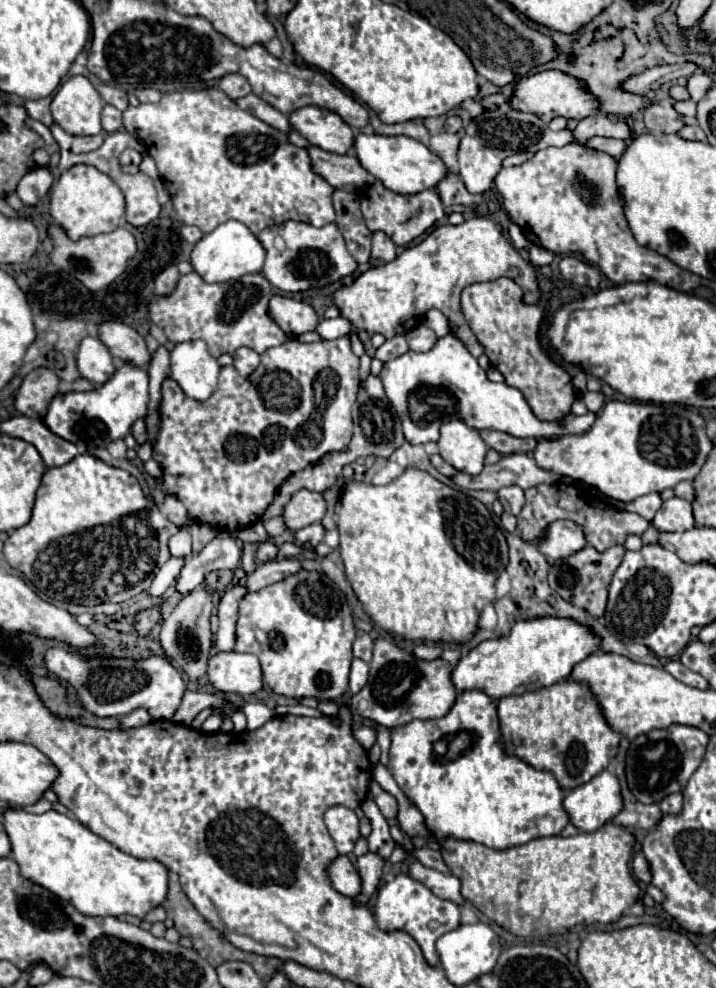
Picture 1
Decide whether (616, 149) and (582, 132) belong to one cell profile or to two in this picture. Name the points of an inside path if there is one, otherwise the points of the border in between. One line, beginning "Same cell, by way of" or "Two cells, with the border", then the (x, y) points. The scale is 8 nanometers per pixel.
Two cells, with the border (587, 144), (589, 142), (589, 139), (598, 136), (628, 142)

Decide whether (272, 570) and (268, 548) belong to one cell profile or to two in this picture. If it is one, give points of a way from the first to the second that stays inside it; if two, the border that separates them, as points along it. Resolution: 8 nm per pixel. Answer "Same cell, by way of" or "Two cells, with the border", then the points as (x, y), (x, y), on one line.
Two cells, with the border (257, 563), (263, 564), (267, 561), (274, 561), (276, 558), (278, 558)

